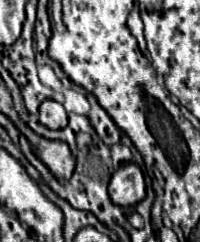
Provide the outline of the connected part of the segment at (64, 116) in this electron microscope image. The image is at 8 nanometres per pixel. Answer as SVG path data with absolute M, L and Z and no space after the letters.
M48 99L40 105L40 123L50 129L64 129L68 125L68 113L62 103Z

